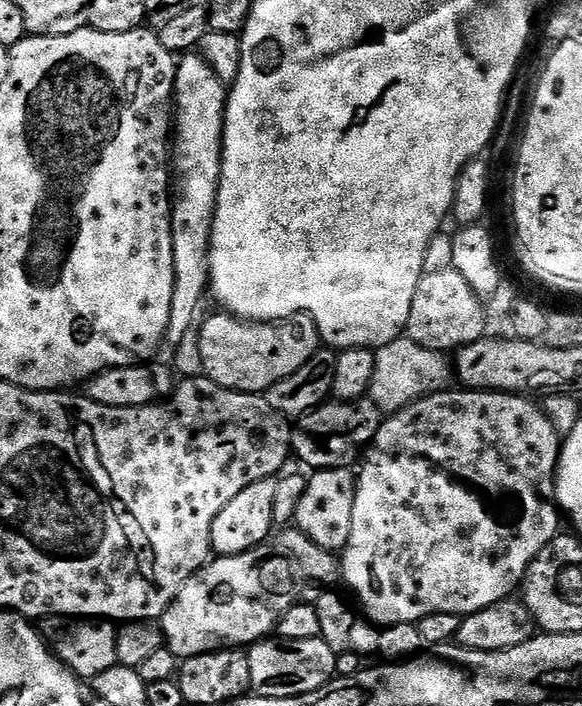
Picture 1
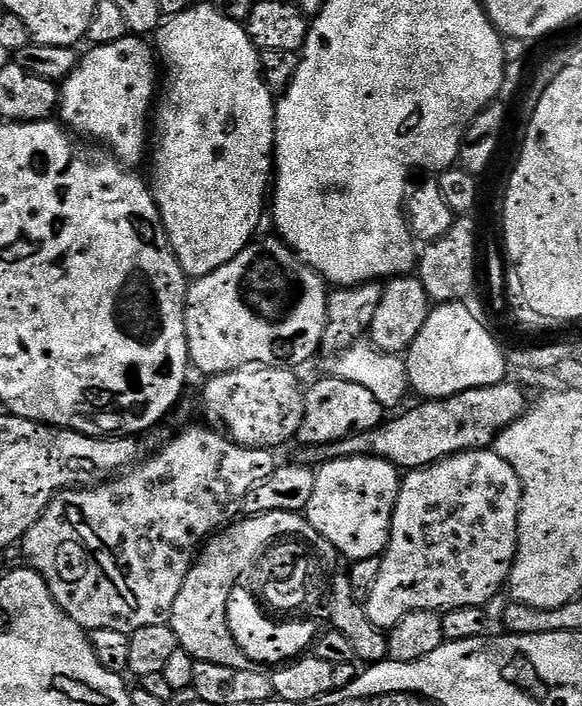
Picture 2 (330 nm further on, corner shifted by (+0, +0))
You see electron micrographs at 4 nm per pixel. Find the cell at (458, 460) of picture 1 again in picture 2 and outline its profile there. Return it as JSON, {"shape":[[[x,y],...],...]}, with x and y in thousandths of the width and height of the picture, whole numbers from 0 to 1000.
{"shape":[[[823,635],[813,640],[789,640],[765,652],[754,652],[751,657],[741,657],[730,663],[706,664],[687,681],[687,698],[684,711],[677,717],[674,729],[674,761],[667,765],[667,773],[656,783],[649,824],[629,840],[629,860],[636,881],[643,887],[662,892],[672,892],[698,870],[711,864],[732,864],[734,867],[754,867],[758,870],[792,861],[794,858],[821,858],[832,861],[837,850],[845,850],[871,829],[873,816],[880,812],[880,803],[887,795],[887,775],[890,773],[890,728],[897,717],[897,688],[890,671],[883,671],[883,660],[869,654],[845,635]]]}

